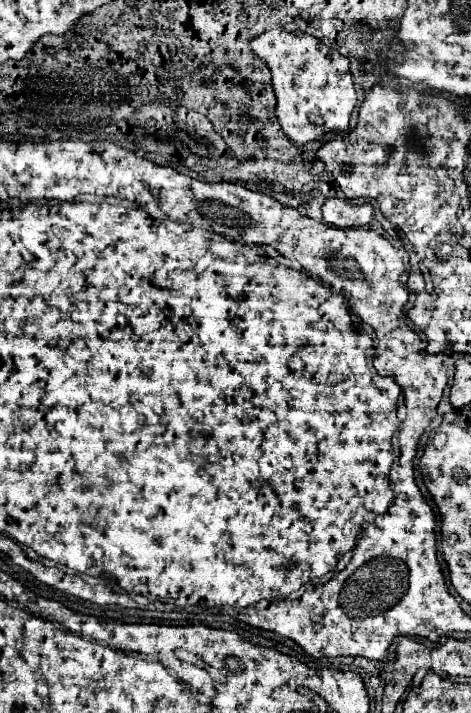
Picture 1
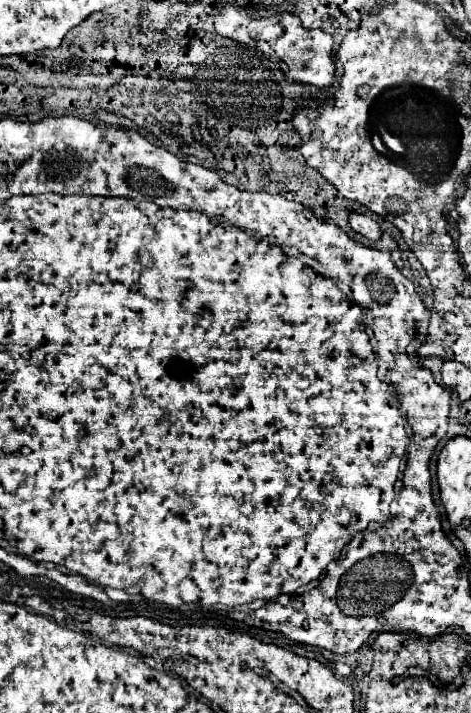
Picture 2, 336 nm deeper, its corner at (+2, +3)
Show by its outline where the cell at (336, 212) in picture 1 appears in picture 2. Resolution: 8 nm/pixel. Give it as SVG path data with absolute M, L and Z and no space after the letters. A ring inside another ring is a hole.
M352 213L350 215L350 227L360 233L362 237L366 237L368 241L378 241L382 231L378 227L378 223L366 215L360 215L360 213Z

